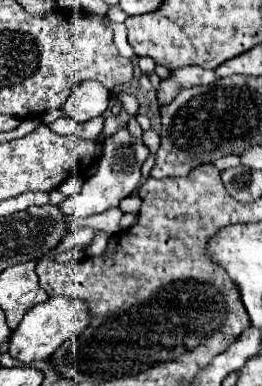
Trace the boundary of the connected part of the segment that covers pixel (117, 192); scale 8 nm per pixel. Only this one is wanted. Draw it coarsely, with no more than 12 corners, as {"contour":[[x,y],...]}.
{"contour":[[127,129],[105,141],[97,173],[59,205],[89,217],[139,185],[149,149]]}

